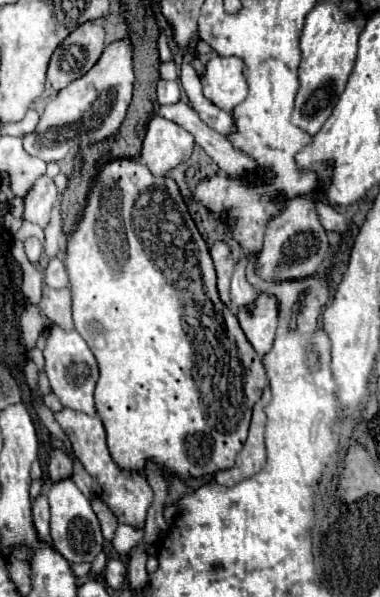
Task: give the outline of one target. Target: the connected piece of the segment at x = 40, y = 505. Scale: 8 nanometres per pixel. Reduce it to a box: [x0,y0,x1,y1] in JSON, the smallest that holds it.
[33,494,53,548]

